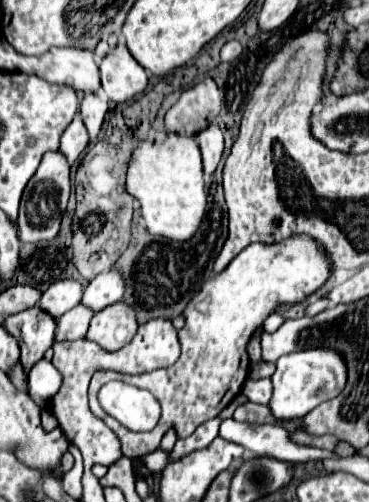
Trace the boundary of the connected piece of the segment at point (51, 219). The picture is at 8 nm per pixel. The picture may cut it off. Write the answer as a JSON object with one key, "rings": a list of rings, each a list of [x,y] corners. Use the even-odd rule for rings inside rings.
{"rings":[[[46,152],[36,174],[30,178],[22,202],[20,202],[20,214],[18,214],[18,234],[22,242],[44,242],[54,240],[60,232],[60,220],[66,212],[70,196],[70,166],[66,158],[62,158],[60,152]]]}

